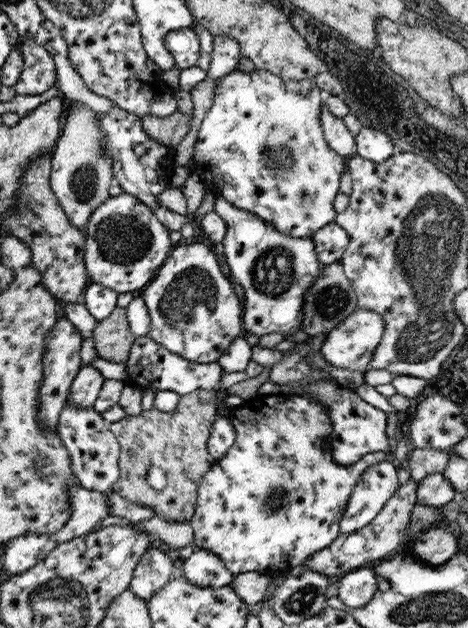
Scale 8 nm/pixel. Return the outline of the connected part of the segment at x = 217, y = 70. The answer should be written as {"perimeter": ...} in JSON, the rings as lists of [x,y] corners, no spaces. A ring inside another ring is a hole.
{"perimeter":[[[215,36],[212,40],[212,55],[209,68],[206,70],[206,78],[214,81],[237,68],[240,52],[237,42],[229,36]]]}

